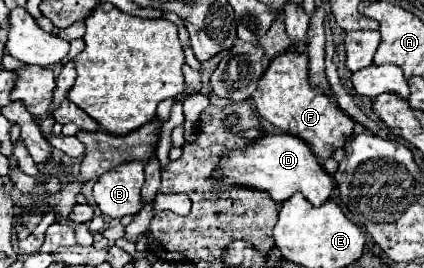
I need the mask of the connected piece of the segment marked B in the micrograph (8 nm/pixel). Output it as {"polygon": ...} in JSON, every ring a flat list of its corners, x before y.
{"polygon":[[130,161,114,167,112,171,98,177,94,185,94,201,102,215,124,217,136,215,142,209,142,185,144,185,144,163]]}

